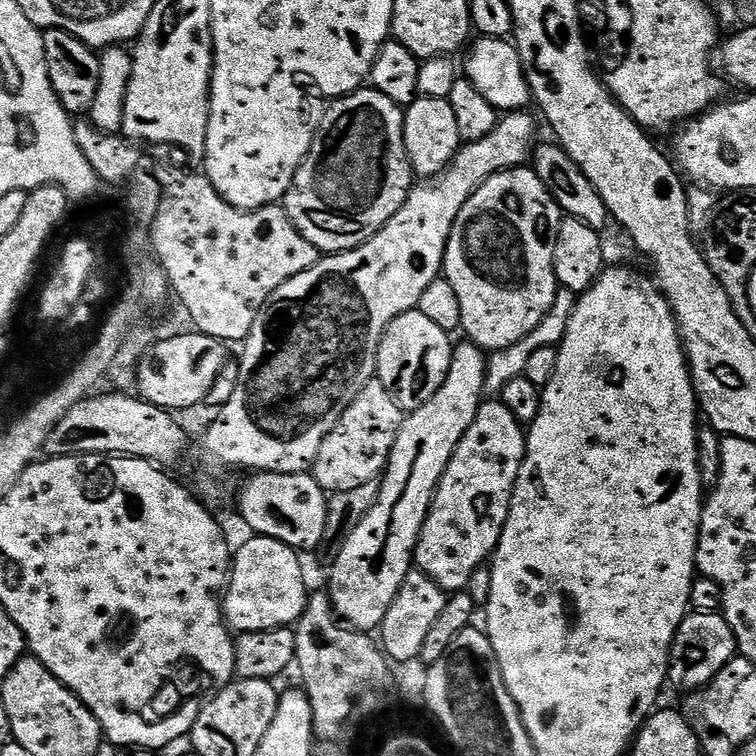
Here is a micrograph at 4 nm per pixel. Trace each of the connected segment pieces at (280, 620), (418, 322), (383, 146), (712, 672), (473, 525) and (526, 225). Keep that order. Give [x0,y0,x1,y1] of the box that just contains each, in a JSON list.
[[222,535,310,633],[376,310,454,413],[282,86,414,254],[667,612,737,694],[415,398,525,594],[443,167,562,354]]

